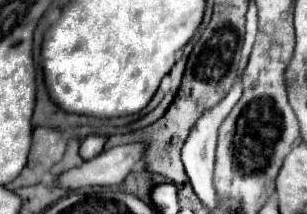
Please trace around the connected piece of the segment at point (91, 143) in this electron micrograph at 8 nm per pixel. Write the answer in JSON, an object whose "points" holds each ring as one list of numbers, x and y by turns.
{"points":[[90,134,90,136,86,136,82,146,80,146,80,156,84,160,98,156,104,150,106,140,108,140,108,136,104,136,104,134]]}

